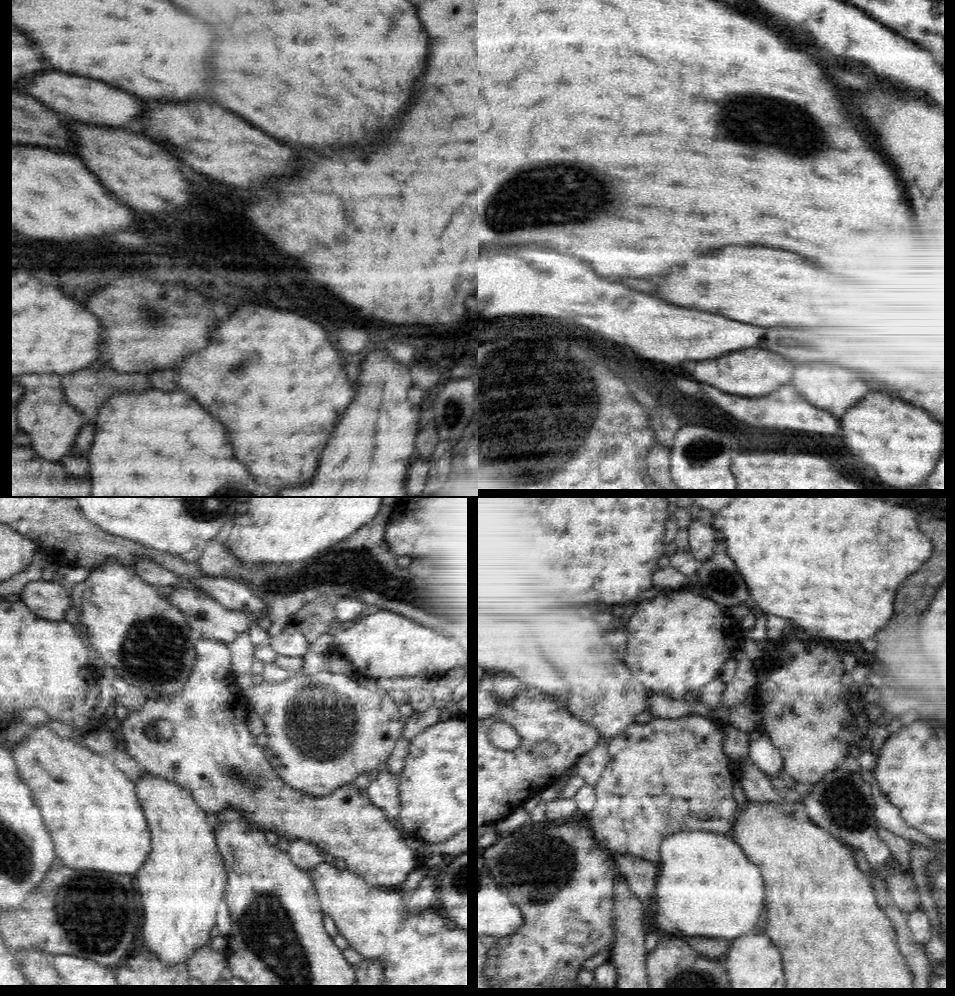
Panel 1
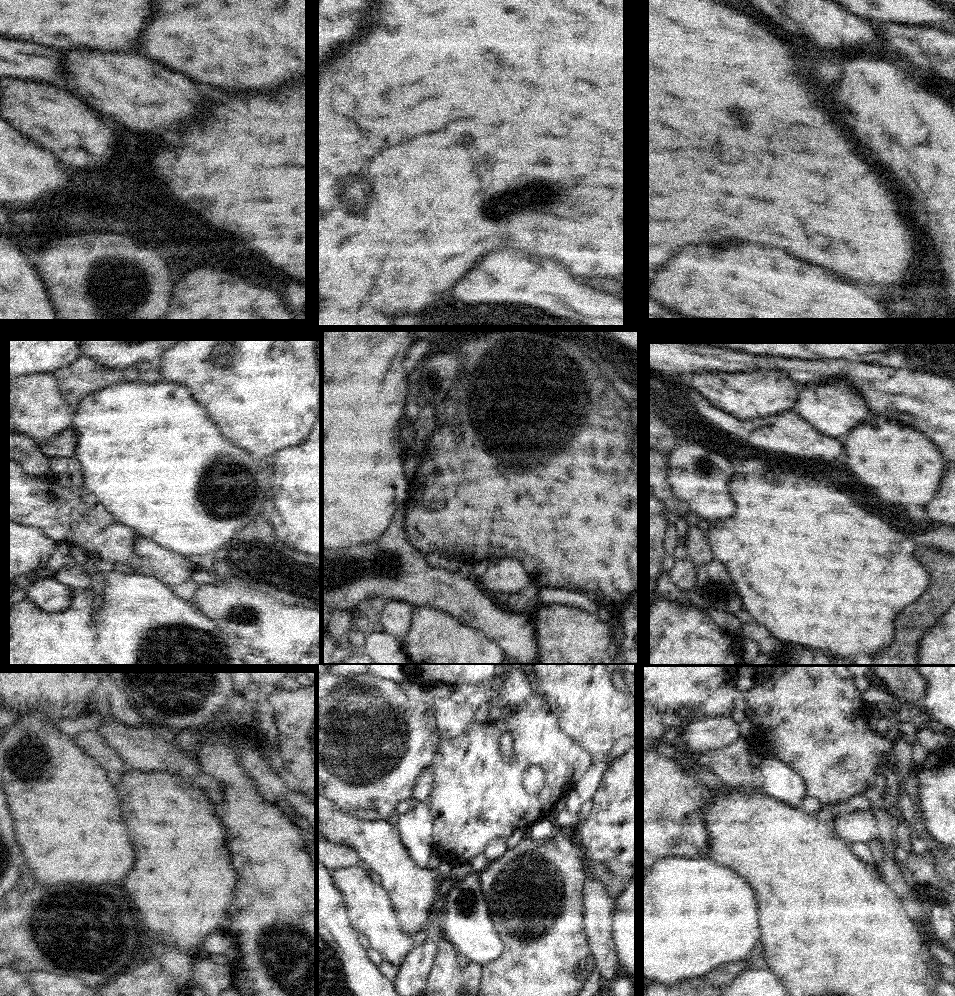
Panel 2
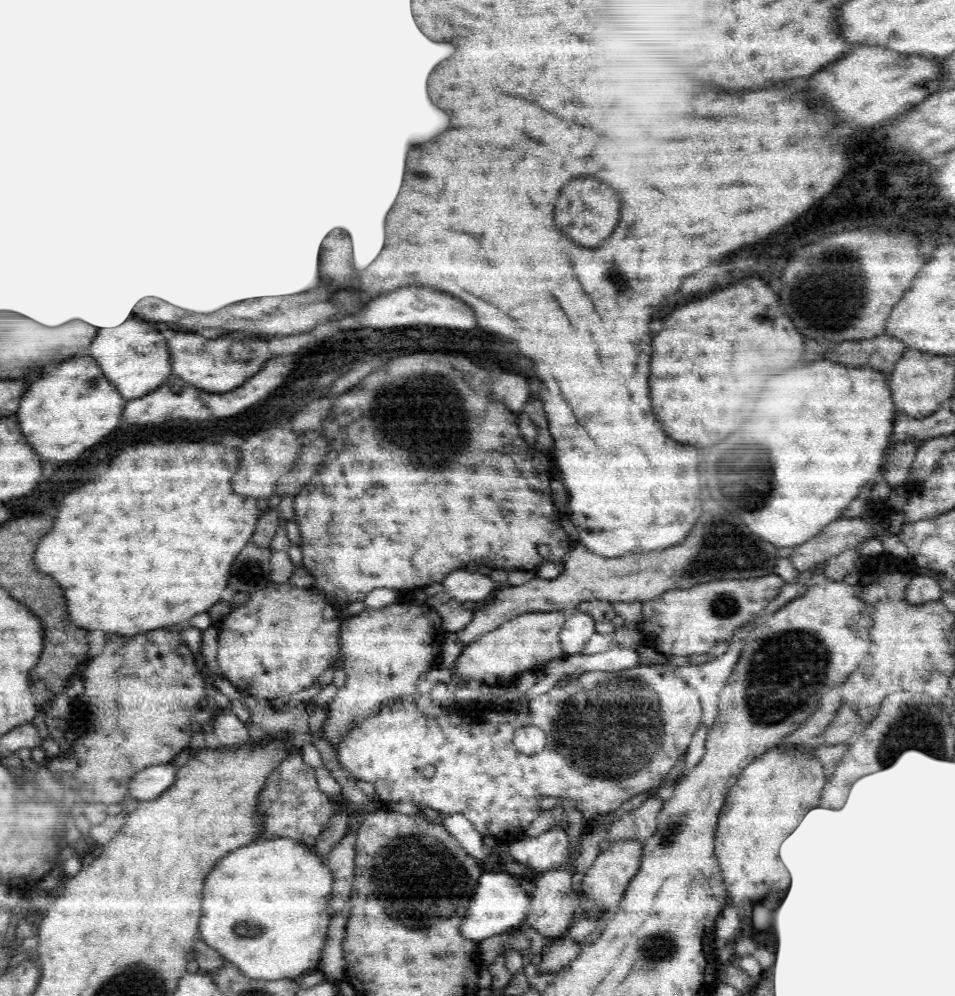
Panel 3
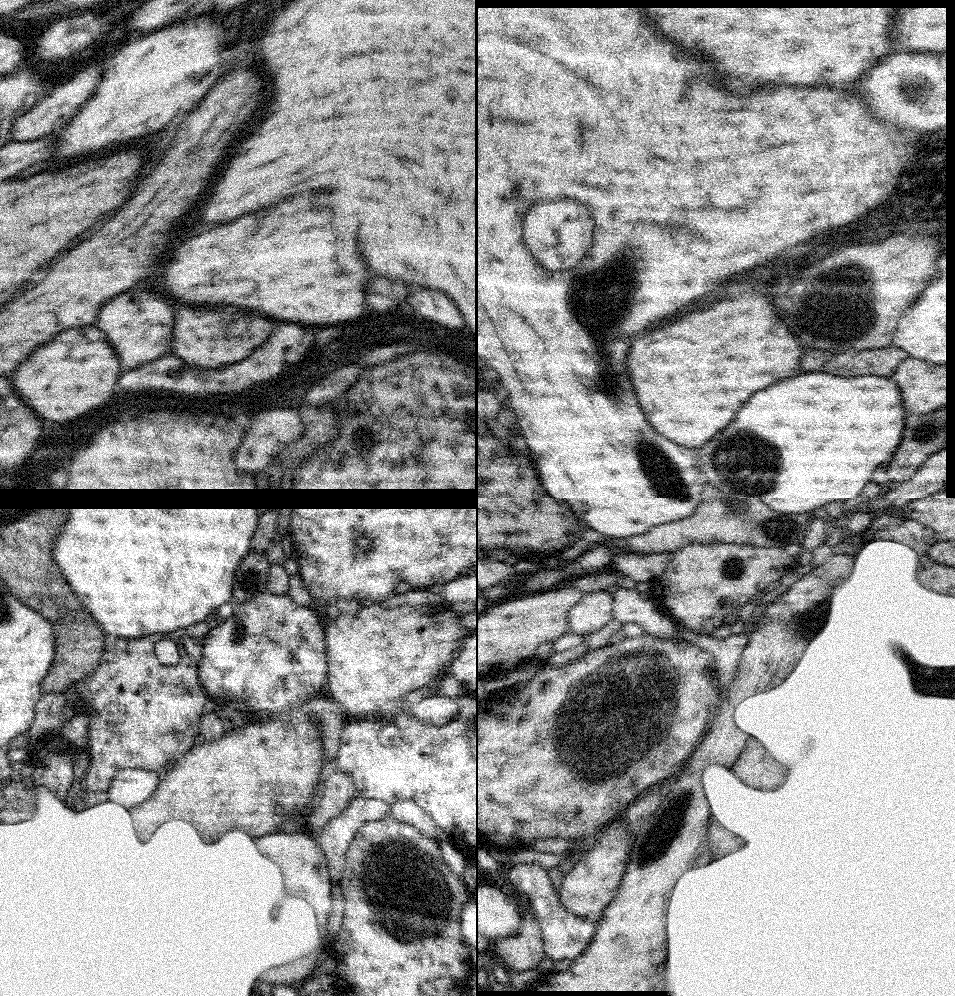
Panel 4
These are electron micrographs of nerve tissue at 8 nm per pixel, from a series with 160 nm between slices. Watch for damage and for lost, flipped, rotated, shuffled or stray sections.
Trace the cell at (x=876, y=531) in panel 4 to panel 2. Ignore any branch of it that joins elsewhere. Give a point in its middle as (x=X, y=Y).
(x=48, y=659)

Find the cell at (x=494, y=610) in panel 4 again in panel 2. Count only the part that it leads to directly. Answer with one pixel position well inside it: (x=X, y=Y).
(x=435, y=645)

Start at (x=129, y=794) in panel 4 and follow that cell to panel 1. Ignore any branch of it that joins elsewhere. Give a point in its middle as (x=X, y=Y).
(x=762, y=752)

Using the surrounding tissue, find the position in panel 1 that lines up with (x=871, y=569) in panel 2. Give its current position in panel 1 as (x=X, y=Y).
(x=860, y=534)

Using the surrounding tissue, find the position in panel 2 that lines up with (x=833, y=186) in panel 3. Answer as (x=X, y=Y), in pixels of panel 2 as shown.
(x=113, y=166)

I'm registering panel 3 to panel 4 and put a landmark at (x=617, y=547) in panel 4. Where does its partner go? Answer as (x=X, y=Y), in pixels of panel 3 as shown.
(x=599, y=569)

